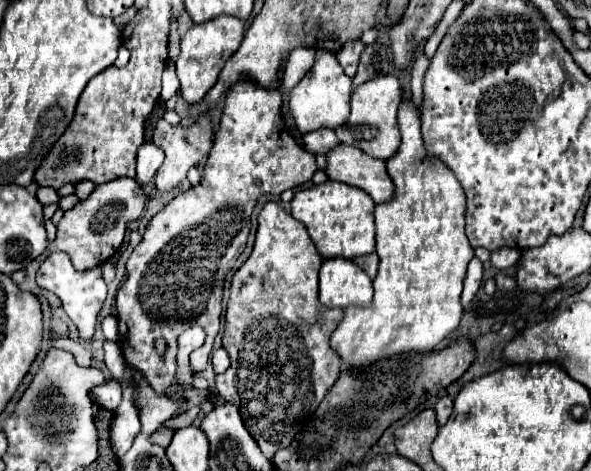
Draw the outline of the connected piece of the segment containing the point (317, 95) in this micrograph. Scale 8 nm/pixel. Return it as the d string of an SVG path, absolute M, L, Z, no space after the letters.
M324 49L316 51L316 63L312 69L298 81L298 85L290 93L290 115L296 123L296 129L300 135L312 133L316 129L332 129L336 131L346 123L346 117L350 115L350 95L352 95L352 79L344 75L340 63L336 61L336 55Z

